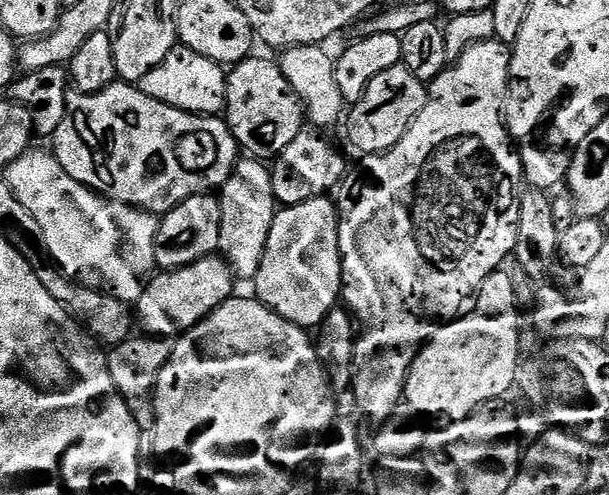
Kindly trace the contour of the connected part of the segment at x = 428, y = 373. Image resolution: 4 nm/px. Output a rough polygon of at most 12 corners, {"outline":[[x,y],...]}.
{"outline":[[505,270],[442,323],[404,403],[466,420],[514,391],[517,292]]}

